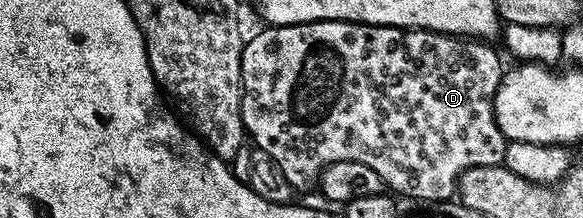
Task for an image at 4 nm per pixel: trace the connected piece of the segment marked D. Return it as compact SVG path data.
M317 20L307 24L266 26L263 29L263 32L256 33L251 40L249 37L242 46L242 121L246 127L247 137L252 141L253 147L264 150L264 154L268 154L272 158L272 162L276 162L276 166L280 166L280 170L286 175L288 182L292 182L295 193L302 194L302 192L308 191L309 188L317 189L322 178L322 172L328 166L332 166L334 162L364 162L364 166L372 166L372 170L376 170L376 174L380 174L383 185L399 197L402 195L411 196L414 200L446 200L449 196L453 197L457 193L458 177L464 174L464 170L472 170L472 166L499 166L505 161L508 141L505 134L500 130L500 126L496 126L496 114L494 113L494 99L496 98L496 90L502 81L504 63L502 64L497 50L493 48L495 46L493 43L477 38L450 36L447 32L425 32L423 28L389 28L388 26L376 26L375 24L354 24L350 20Z

